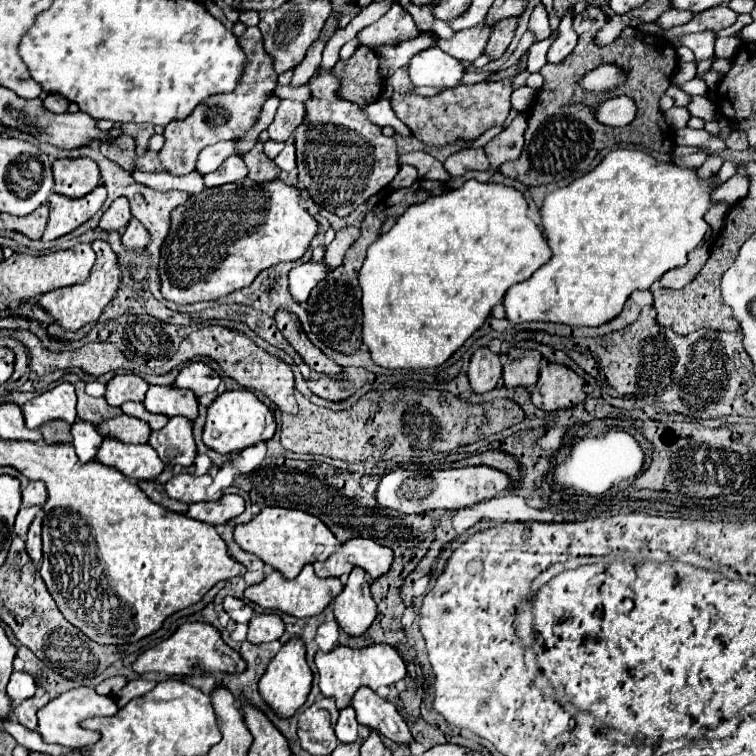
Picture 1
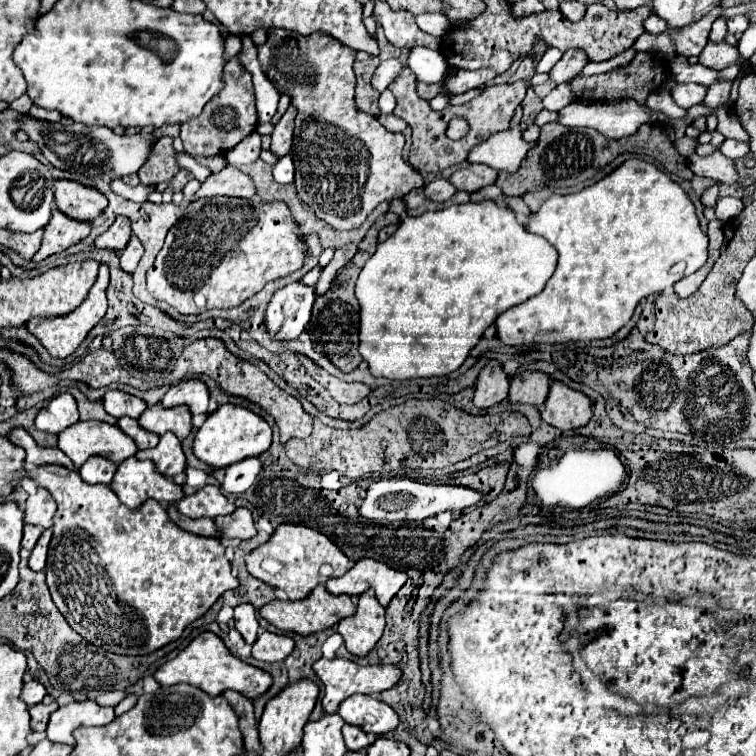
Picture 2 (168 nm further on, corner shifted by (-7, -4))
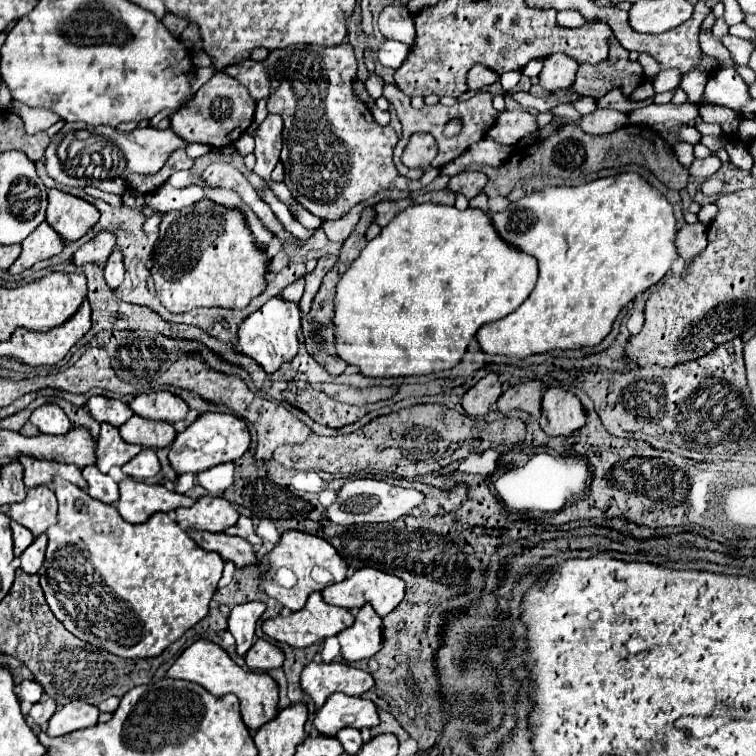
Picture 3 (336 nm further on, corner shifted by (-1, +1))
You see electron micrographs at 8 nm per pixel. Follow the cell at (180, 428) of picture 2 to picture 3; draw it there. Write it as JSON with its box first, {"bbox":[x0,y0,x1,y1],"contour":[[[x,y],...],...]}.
{"bbox":[120,415,176,449],"contour":[[[132,415],[132,419],[128,419],[128,423],[120,427],[120,435],[128,443],[160,449],[174,441],[176,429],[168,421],[154,421],[154,419],[142,419],[140,415]]]}

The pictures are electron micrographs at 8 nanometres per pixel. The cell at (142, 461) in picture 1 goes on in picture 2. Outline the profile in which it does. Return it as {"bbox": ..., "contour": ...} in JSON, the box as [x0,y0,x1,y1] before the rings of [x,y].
{"bbox":[110,456,184,510],"contour":[[[132,456],[118,466],[110,488],[130,510],[138,510],[140,504],[144,504],[148,498],[162,504],[174,504],[184,496],[182,488],[170,482],[166,476],[158,474],[150,460],[140,462]]]}

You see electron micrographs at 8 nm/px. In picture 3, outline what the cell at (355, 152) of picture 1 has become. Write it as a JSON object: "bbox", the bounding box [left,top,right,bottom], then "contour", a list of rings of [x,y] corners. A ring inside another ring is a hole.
{"bbox":[226,43,440,221],"contour":[[[342,43],[336,47],[316,47],[316,45],[292,45],[286,49],[274,49],[268,53],[264,61],[246,59],[226,69],[228,75],[240,79],[240,83],[248,85],[252,99],[266,99],[268,111],[278,113],[284,119],[284,147],[282,147],[282,163],[284,163],[284,183],[292,191],[292,195],[316,217],[322,221],[334,221],[344,217],[352,207],[362,203],[364,199],[376,195],[384,189],[398,191],[418,191],[426,187],[440,171],[428,173],[420,181],[402,177],[392,163],[392,149],[398,143],[394,129],[380,127],[370,109],[364,107],[352,95],[352,79],[356,77],[356,59],[350,43]],[[272,81],[278,81],[278,87],[272,91]]]}

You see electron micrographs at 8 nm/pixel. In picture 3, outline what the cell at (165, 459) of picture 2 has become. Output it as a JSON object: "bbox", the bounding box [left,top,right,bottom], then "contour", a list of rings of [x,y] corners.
{"bbox":[122,447,160,481],"contour":[[[150,447],[142,449],[134,459],[130,459],[126,465],[122,465],[122,471],[140,481],[152,479],[160,471],[160,459],[158,459],[156,449],[150,449]]]}

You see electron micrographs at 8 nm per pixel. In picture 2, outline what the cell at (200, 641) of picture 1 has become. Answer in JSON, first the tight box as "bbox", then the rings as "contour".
{"bbox":[154,632,272,700],"contour":[[[202,632],[198,638],[194,638],[188,644],[188,648],[184,648],[174,660],[160,666],[158,672],[154,674],[154,678],[162,686],[186,682],[186,684],[192,684],[192,686],[204,690],[210,696],[220,696],[226,690],[236,690],[242,696],[246,696],[248,700],[260,698],[272,686],[272,676],[268,672],[254,668],[254,666],[246,664],[244,660],[236,658],[234,654],[230,654],[230,650],[224,646],[224,642],[212,632]]]}

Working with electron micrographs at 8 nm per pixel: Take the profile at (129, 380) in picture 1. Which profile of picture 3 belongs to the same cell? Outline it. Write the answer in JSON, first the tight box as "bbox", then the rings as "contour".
{"bbox":[88,395,134,427],"contour":[[[94,395],[88,399],[88,409],[92,413],[94,419],[98,419],[100,423],[102,421],[108,421],[116,427],[120,427],[122,423],[126,423],[134,413],[132,409],[122,403],[120,399],[110,399],[110,397],[104,397],[104,395]]]}

